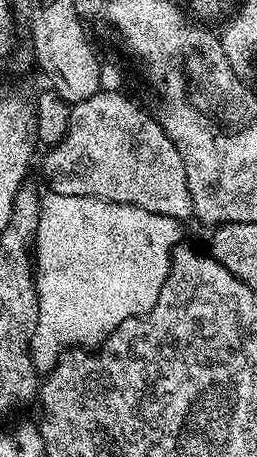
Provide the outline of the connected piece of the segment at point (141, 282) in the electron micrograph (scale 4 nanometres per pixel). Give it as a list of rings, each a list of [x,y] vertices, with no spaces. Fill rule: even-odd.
[[[49,191],[41,196],[40,218],[34,234],[34,280],[38,299],[38,323],[34,327],[30,350],[37,374],[47,375],[59,361],[61,353],[77,347],[99,346],[100,342],[110,336],[126,319],[143,317],[152,310],[154,303],[158,303],[158,291],[162,291],[162,283],[166,283],[172,251],[181,244],[180,227],[182,225],[179,220],[122,202],[104,201],[102,198],[79,197],[78,195],[60,195]]]

